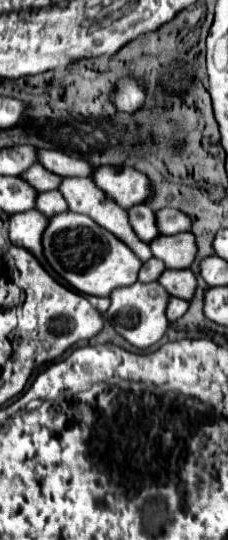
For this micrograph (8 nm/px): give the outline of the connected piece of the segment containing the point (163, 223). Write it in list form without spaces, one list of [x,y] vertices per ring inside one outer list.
[[[163,208],[157,212],[155,222],[157,222],[157,230],[161,234],[179,234],[179,232],[187,232],[189,230],[189,216],[185,216],[183,212],[177,212],[173,208]]]

